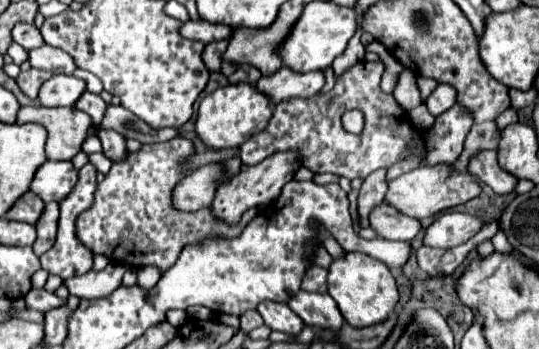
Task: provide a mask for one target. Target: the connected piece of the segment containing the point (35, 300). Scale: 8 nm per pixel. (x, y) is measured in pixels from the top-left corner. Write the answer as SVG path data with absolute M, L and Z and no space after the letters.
M32 289L24 301L26 301L28 309L36 309L36 311L50 311L50 309L66 303L66 299L60 299L54 293L48 293L44 289Z

